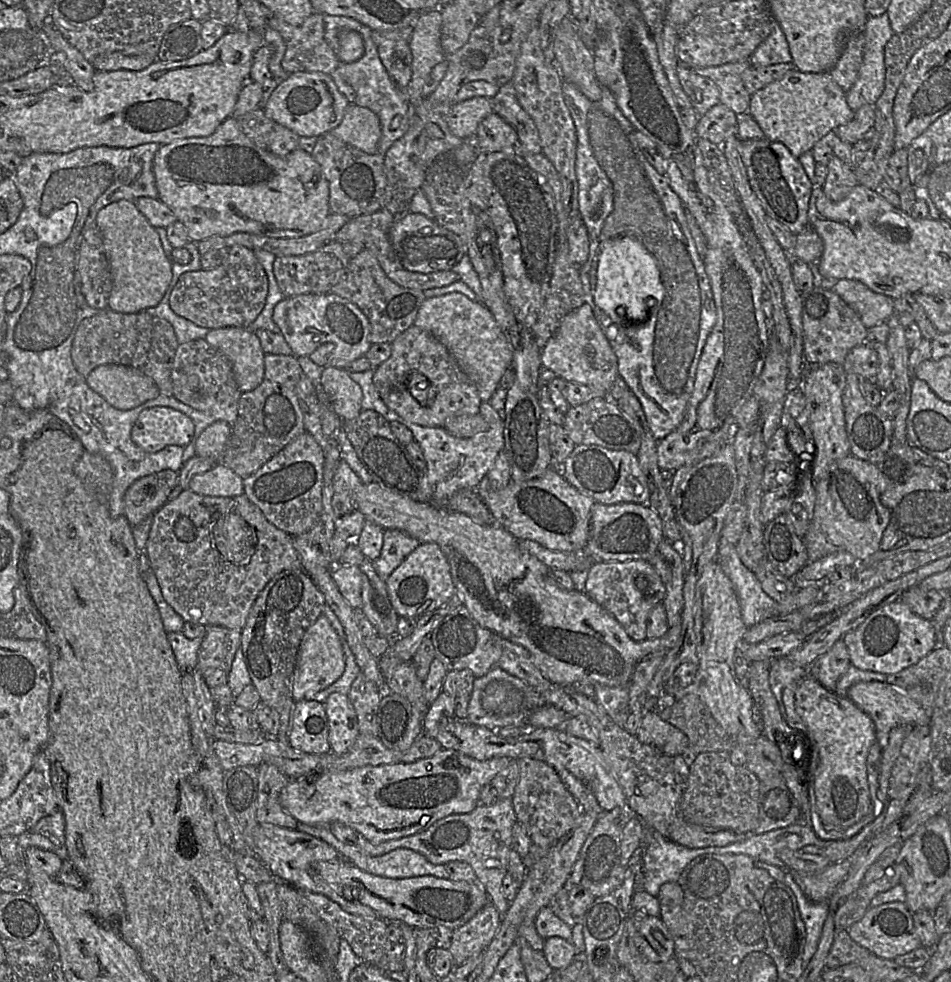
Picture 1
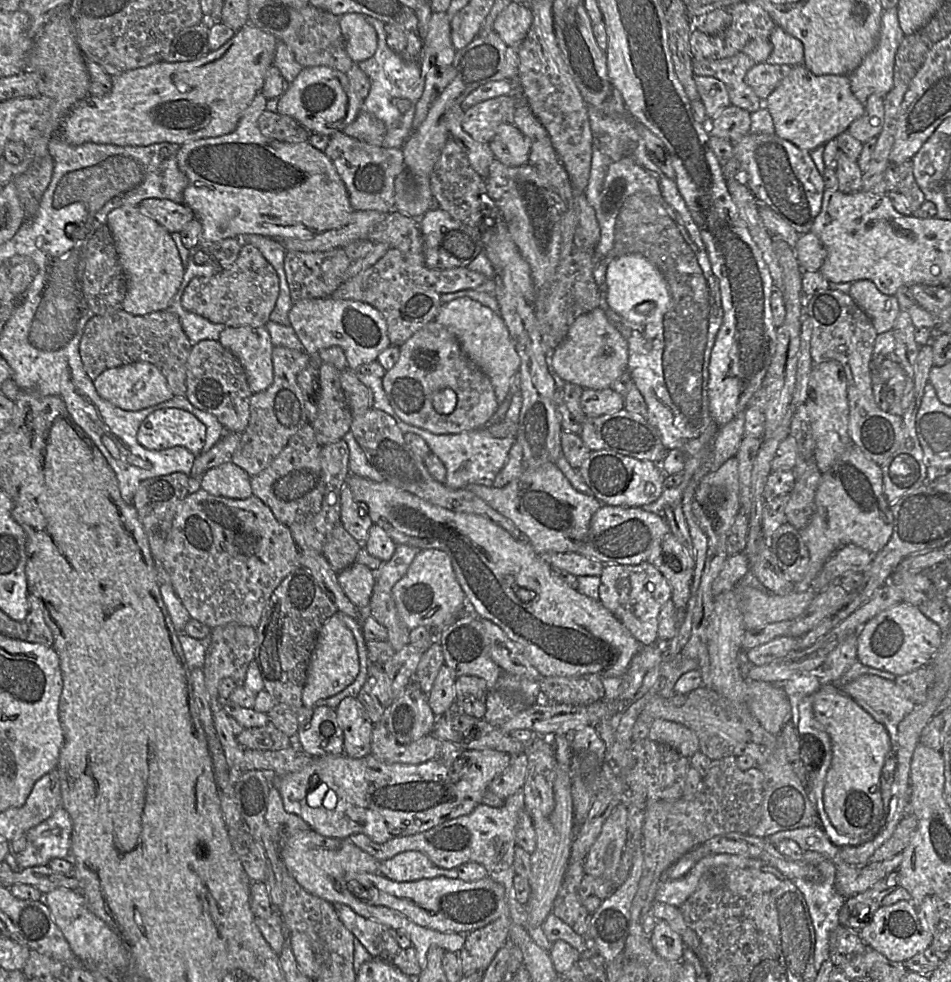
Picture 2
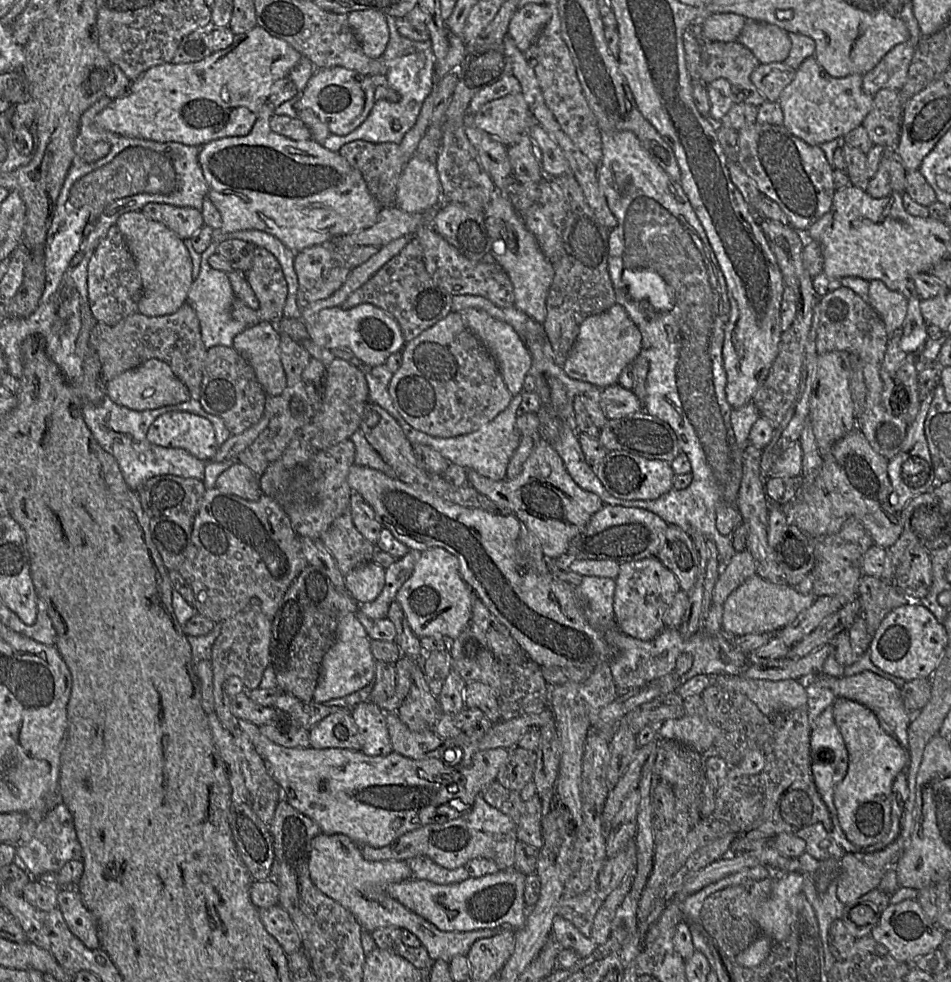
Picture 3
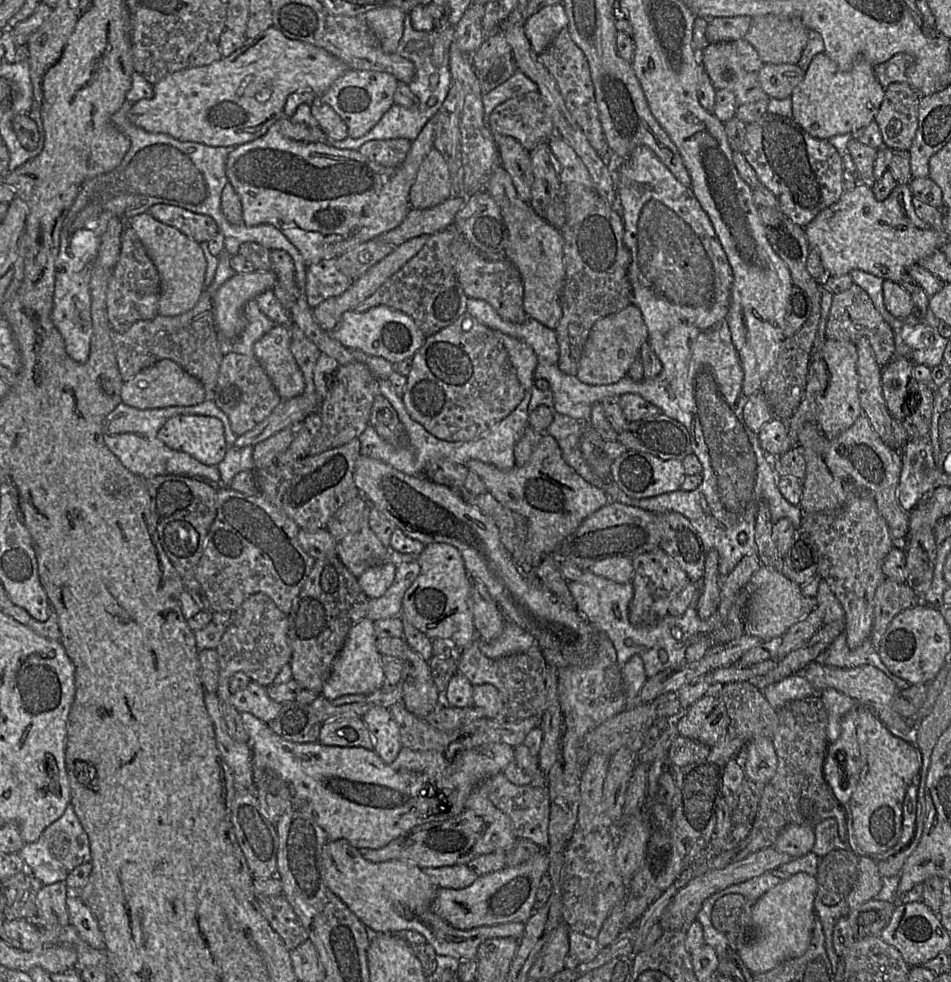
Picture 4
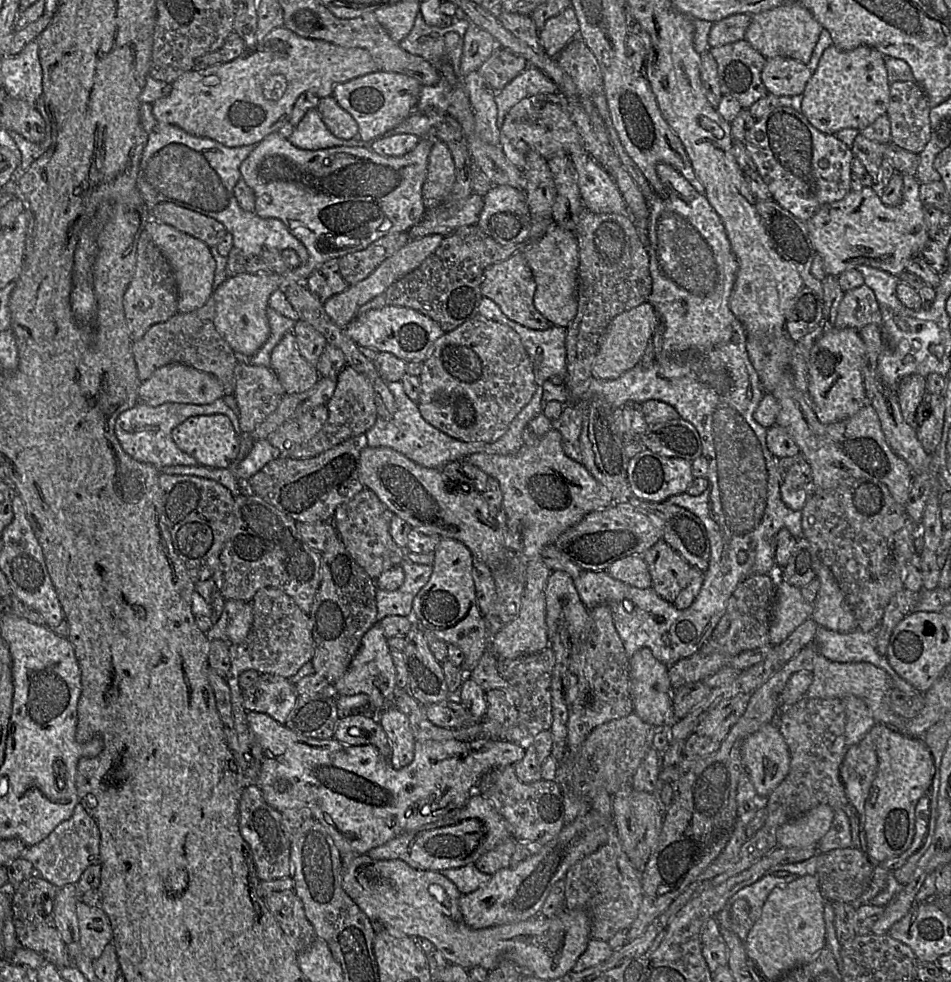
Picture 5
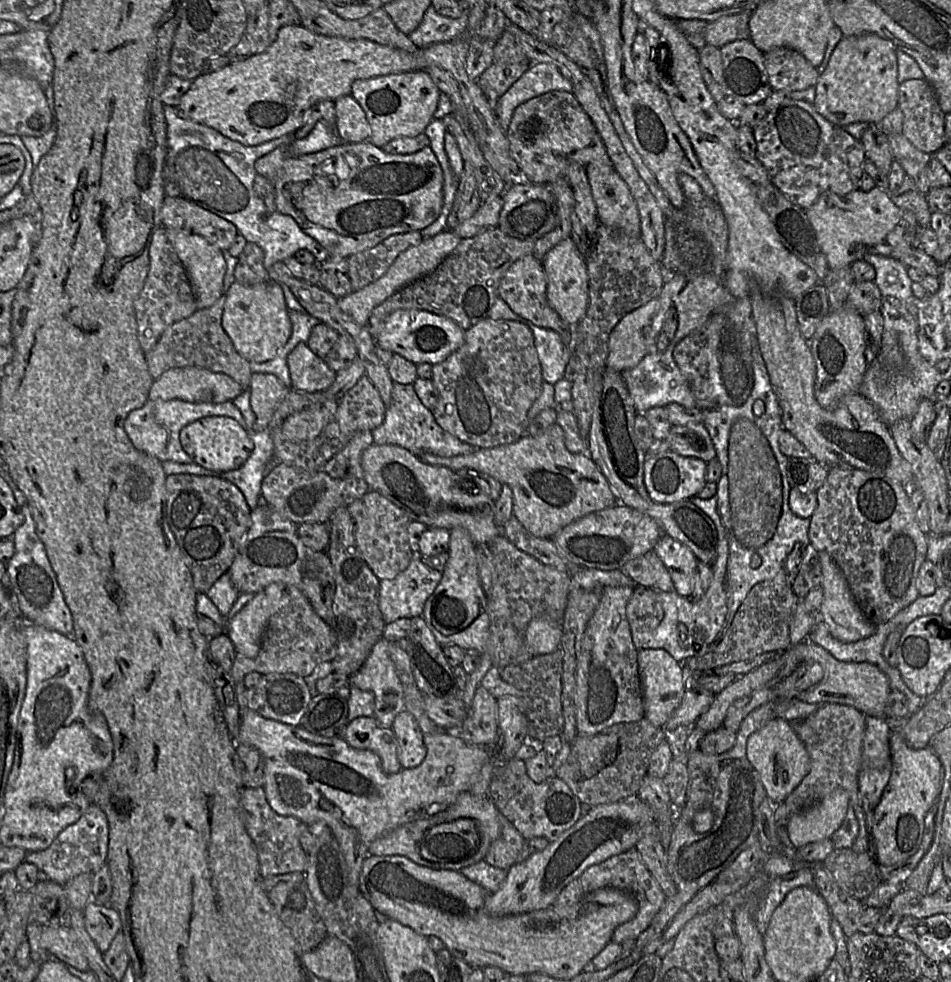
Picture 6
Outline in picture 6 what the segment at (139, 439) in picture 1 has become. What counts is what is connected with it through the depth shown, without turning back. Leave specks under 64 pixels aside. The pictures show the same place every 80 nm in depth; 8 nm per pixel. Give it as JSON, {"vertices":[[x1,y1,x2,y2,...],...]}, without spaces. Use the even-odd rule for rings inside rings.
{"vertices":[[208,416,198,419,181,429,179,440,183,450,196,464,223,472,242,466,254,448,248,430,228,416]]}

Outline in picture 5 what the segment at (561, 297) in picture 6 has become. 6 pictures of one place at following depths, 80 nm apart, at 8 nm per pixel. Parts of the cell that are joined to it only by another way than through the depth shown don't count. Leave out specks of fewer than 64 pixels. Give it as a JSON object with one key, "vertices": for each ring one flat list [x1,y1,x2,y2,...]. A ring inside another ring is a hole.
{"vertices":[[553,223,542,237,523,244,520,252,531,269,536,283,535,308,554,326,567,328,578,308,579,248,574,233]]}

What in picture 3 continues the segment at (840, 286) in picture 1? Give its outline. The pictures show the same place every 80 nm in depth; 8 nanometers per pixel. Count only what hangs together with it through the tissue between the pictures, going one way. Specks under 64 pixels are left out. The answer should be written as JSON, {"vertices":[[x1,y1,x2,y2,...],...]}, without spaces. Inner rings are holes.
{"vertices":[[871,280,866,299,883,320,889,334,902,327,908,309,908,299,904,295,890,290,880,280]]}

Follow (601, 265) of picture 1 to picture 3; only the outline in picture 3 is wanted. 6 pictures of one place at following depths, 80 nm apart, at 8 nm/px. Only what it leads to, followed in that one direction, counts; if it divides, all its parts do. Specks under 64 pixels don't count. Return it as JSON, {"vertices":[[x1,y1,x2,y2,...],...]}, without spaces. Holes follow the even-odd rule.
{"vertices":[[625,268,621,275,621,288,636,301,647,301,650,306,660,309,671,307,670,286,654,270]]}

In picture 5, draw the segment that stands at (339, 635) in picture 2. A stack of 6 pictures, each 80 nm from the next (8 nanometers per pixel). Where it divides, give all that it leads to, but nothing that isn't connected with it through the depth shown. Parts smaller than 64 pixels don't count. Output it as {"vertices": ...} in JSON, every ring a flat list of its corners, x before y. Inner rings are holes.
{"vertices":[[379,623,373,625,363,636,360,647,353,657,351,664,346,673,332,684,338,696,349,696,364,693,370,698,370,709,374,709,376,714,390,706,393,706,395,693,404,691,396,686,396,669,392,659,392,651,389,648,388,640,385,637]]}

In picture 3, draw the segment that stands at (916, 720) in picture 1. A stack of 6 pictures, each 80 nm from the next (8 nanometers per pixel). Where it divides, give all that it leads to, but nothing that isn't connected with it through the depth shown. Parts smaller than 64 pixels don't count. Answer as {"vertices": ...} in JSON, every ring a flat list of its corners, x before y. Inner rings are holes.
{"vertices":[[863,671,852,676,829,676,823,673,811,677,824,687,831,689,838,697,859,702,869,708,881,727,905,749,908,749,908,725,912,715,905,709,900,689,892,681,871,671]]}

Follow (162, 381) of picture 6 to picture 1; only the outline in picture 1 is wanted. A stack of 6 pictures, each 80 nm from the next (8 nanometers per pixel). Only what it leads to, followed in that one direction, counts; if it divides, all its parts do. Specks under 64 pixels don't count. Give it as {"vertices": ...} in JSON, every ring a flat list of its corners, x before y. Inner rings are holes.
{"vertices":[[121,364,100,365,85,379,91,389,119,410,136,408,160,396,151,377,137,368]]}

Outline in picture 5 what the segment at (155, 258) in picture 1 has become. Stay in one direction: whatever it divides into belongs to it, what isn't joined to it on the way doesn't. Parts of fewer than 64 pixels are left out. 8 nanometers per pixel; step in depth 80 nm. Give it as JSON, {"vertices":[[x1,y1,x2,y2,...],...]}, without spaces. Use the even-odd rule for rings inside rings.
{"vertices":[[152,217,146,222,145,231,168,261,177,286,178,313,188,313,202,307,212,296,216,262,211,249,204,242,176,228,158,222]]}

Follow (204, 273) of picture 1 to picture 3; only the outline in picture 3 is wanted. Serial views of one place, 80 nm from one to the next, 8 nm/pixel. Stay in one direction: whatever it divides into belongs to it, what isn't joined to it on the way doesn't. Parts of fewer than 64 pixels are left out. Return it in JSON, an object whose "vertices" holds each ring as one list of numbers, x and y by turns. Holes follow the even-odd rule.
{"vertices":[[256,247,251,266,245,272,245,278,259,301,259,307,252,309,234,296,232,317,247,326,255,326,262,322,275,323,281,319,288,295,288,285,278,260,269,251]]}

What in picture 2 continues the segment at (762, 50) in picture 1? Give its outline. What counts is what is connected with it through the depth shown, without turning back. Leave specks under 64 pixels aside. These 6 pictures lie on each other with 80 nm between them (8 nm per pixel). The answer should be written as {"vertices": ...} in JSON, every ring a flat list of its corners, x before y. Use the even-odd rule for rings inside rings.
{"vertices":[[779,26,772,30,768,38,773,50,766,62,787,64,792,67,803,63,804,46,799,39,793,37]]}

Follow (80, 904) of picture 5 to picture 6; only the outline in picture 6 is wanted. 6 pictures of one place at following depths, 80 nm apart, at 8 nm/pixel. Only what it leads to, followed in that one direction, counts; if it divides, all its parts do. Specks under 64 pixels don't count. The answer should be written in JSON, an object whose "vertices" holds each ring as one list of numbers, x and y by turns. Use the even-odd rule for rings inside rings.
{"vertices":[[89,903,83,914,86,932,104,954,122,929,119,913,110,906]]}

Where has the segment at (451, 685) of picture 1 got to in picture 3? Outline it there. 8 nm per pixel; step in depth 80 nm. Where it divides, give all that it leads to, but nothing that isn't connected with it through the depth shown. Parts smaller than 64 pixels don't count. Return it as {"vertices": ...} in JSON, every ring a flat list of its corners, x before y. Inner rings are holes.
{"vertices":[[480,681,466,682,464,689,465,707,480,709,493,723,501,719,496,691]]}

